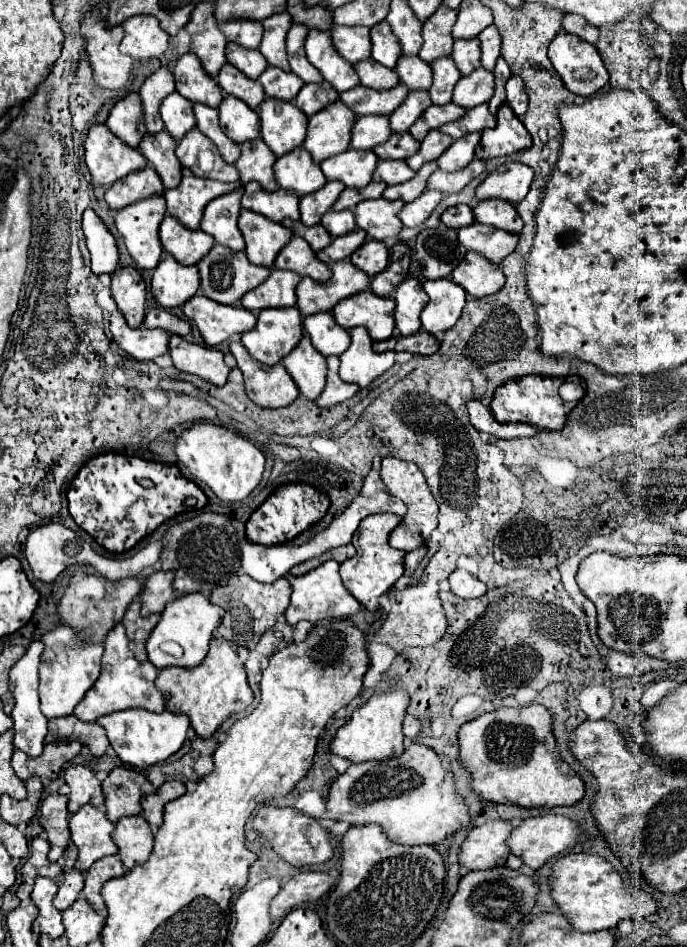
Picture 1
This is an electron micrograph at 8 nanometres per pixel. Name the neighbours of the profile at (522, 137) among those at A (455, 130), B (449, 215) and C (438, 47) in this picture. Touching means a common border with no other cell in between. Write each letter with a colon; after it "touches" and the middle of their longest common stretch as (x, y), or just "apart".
A: touches (493, 127)
B: apart
C: apart

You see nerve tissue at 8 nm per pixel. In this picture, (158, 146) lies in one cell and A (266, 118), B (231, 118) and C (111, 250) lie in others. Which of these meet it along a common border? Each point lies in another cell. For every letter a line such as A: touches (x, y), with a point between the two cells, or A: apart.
A: apart
B: apart
C: apart

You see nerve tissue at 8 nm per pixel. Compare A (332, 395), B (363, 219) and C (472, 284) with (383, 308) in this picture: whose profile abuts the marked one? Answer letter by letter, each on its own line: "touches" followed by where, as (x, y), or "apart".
A: apart
B: apart
C: apart

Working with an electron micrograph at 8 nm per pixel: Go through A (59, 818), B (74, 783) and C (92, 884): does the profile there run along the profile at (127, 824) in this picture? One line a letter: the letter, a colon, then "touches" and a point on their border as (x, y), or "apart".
A: apart
B: apart
C: touches (121, 862)

